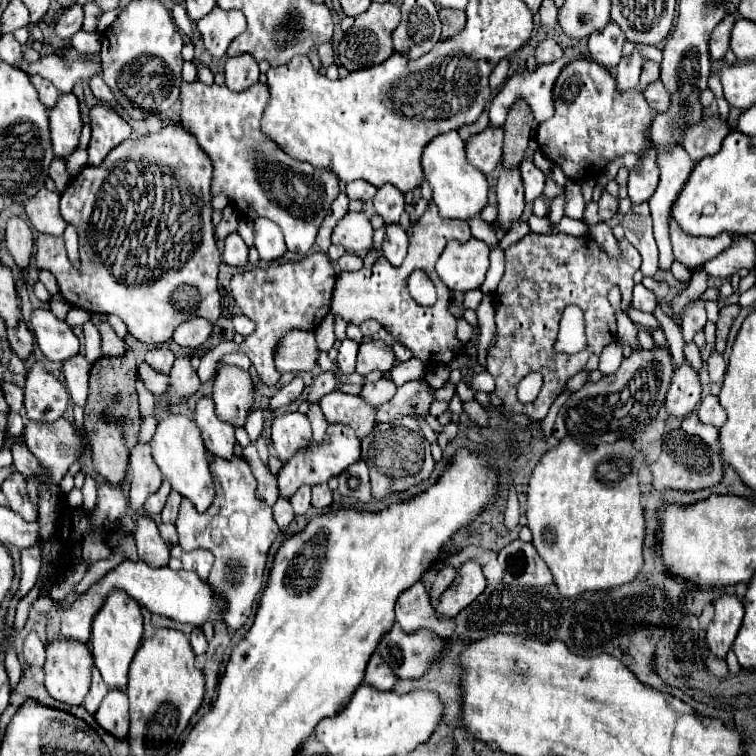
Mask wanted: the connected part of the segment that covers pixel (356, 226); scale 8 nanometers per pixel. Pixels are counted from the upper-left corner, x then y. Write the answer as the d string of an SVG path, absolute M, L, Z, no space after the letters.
M348 213L336 225L332 233L332 243L342 245L346 250L371 251L374 249L374 227L364 213Z

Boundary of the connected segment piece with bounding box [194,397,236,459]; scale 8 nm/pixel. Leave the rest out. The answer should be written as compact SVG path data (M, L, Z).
M202 397L198 401L196 411L194 411L194 419L196 419L196 425L202 431L206 449L214 457L232 459L234 457L234 445L236 445L234 427L230 427L230 423L222 423L216 417L214 401L210 397Z

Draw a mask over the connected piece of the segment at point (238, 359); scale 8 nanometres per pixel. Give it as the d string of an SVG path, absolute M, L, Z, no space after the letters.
M234 353L234 354L229 354L225 355L218 361L218 367L222 367L222 365L236 365L239 368L242 368L244 370L248 370L251 366L251 362L249 358L242 354L242 353Z

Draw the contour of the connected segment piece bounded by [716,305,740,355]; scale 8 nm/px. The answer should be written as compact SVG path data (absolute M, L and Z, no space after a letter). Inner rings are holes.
M726 305L720 309L720 319L716 323L716 349L718 353L722 355L724 349L726 349L726 339L728 339L728 333L730 333L730 327L732 327L732 321L736 319L736 315L740 313L740 305Z

